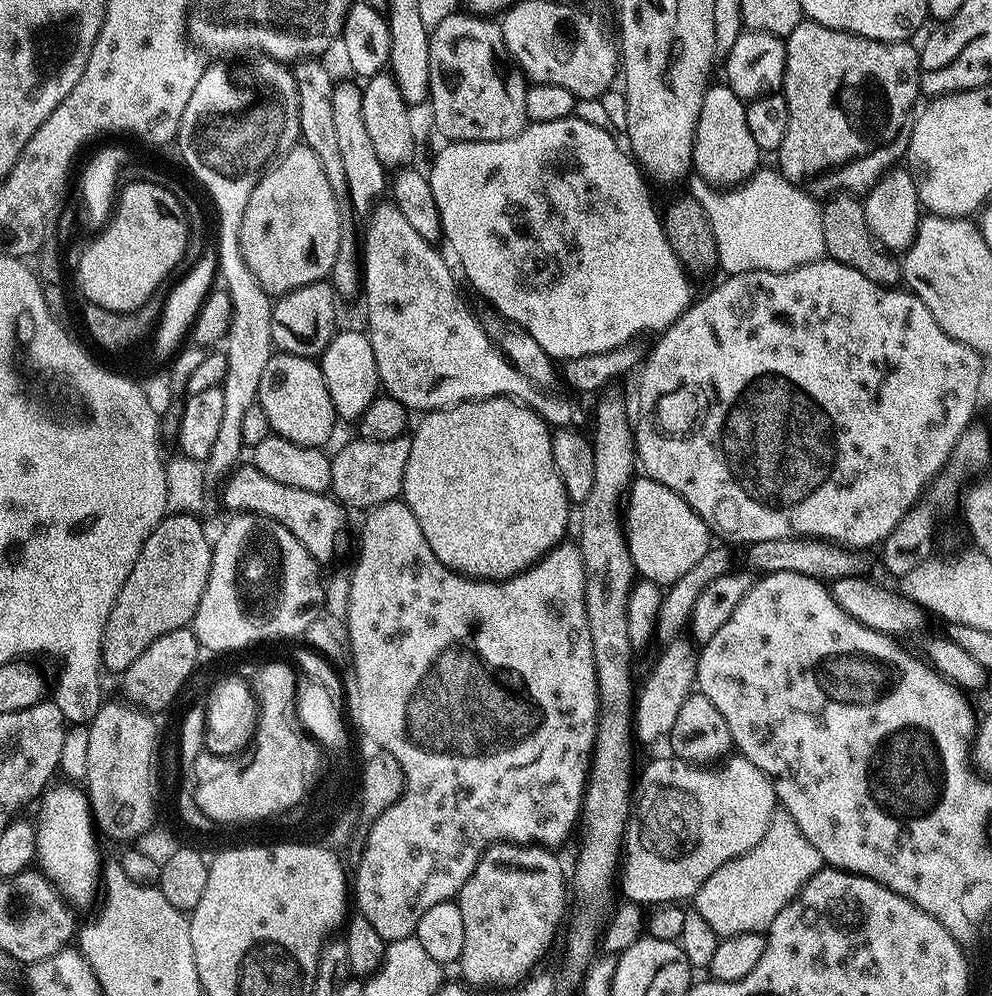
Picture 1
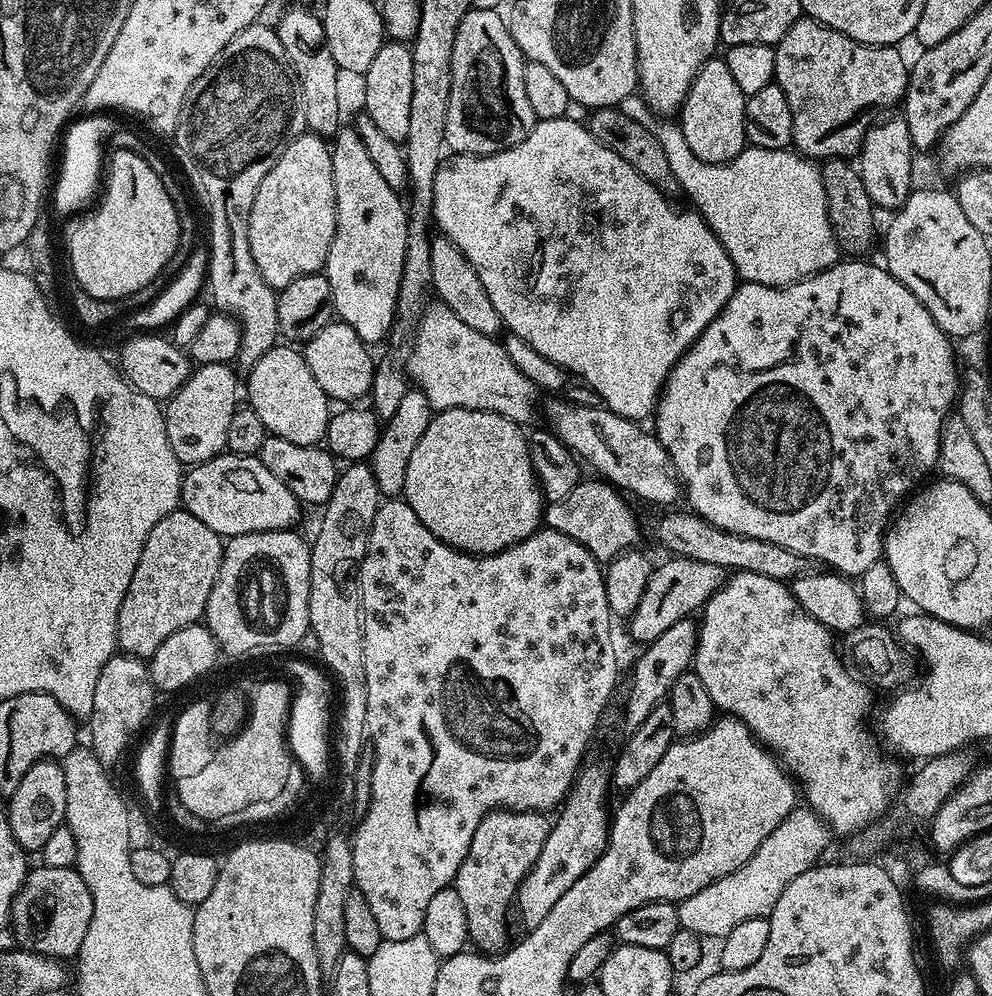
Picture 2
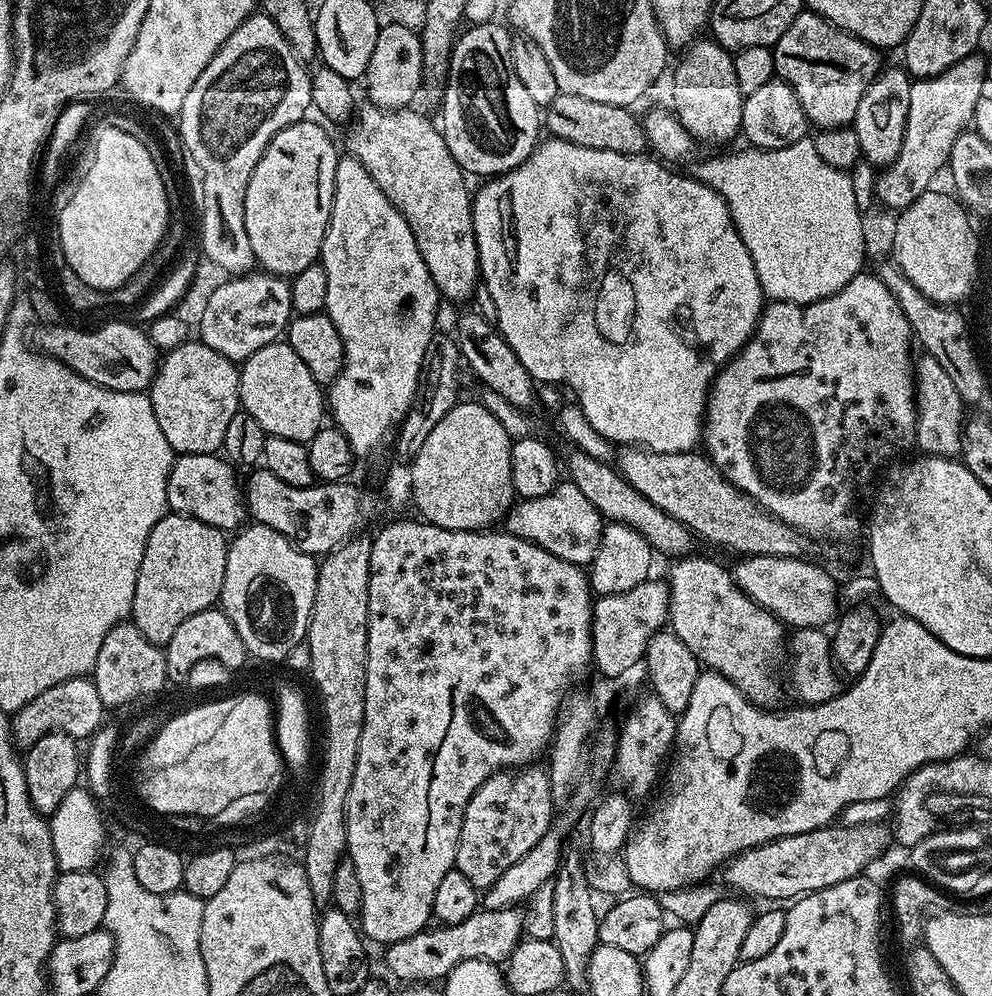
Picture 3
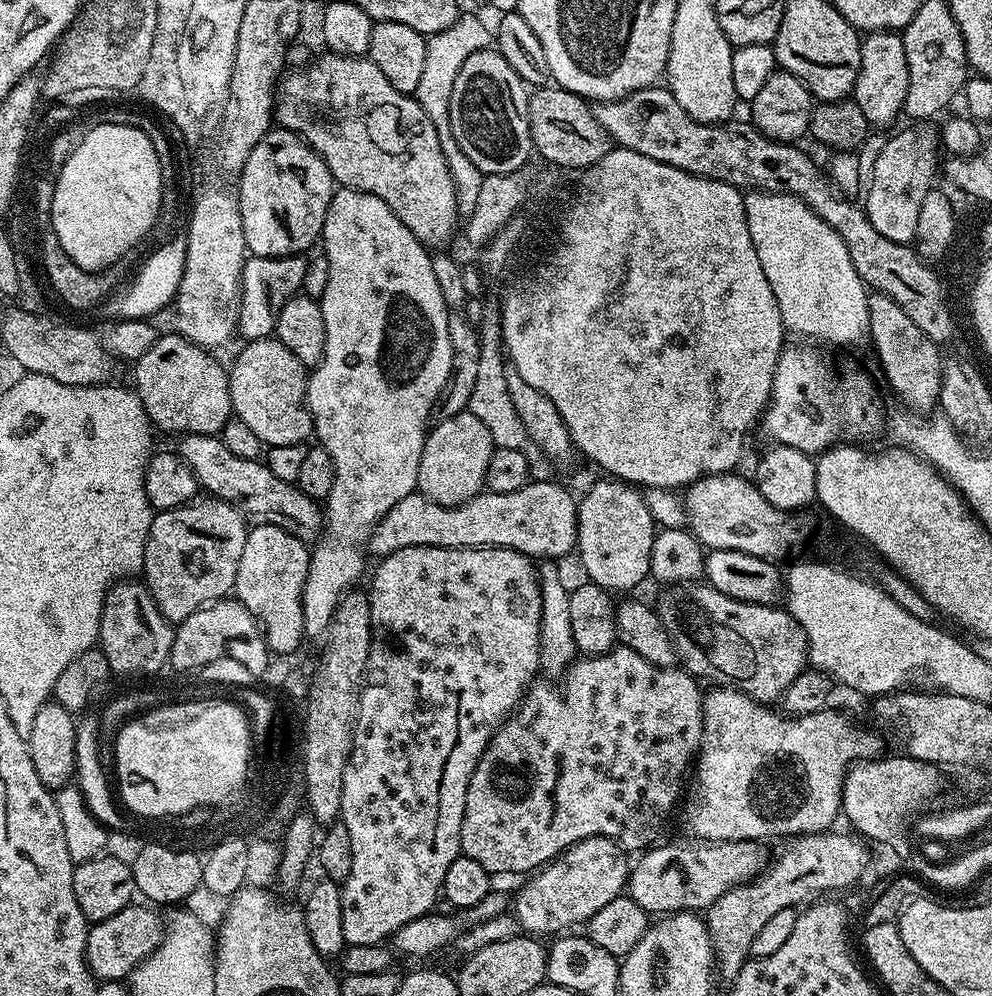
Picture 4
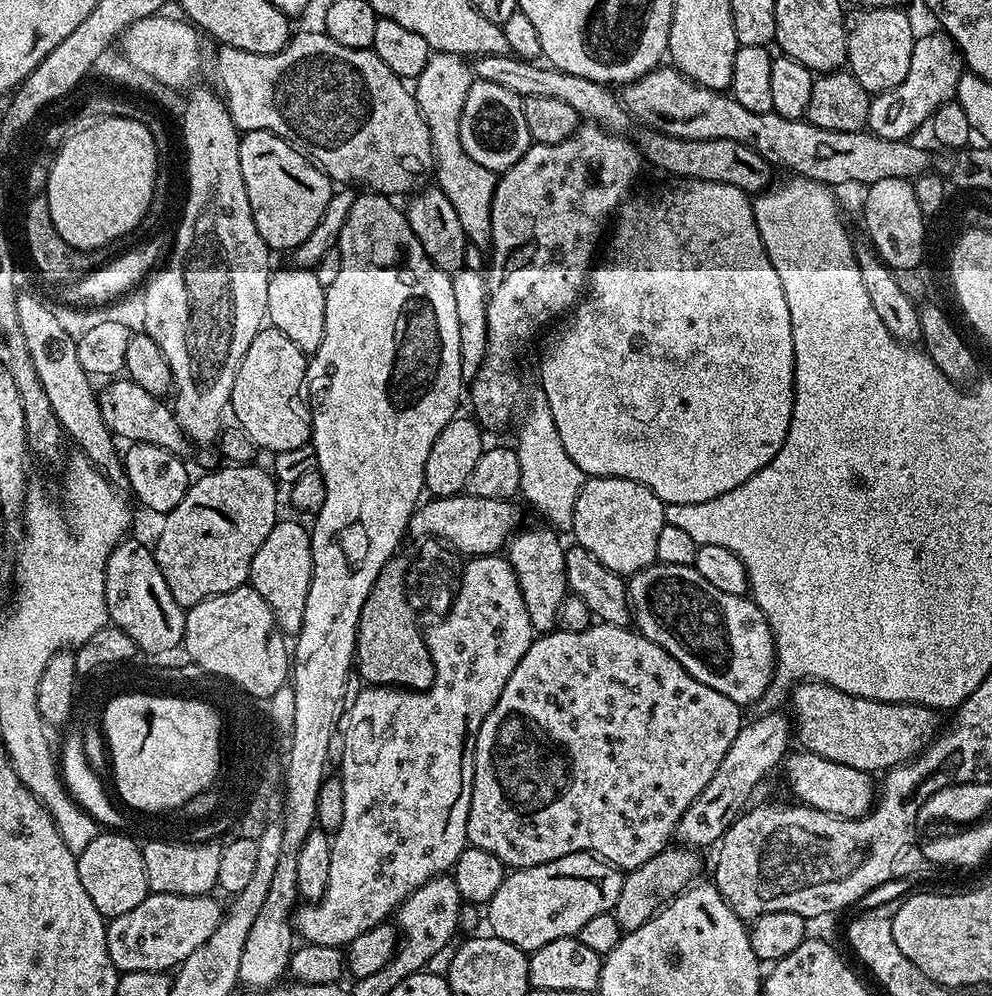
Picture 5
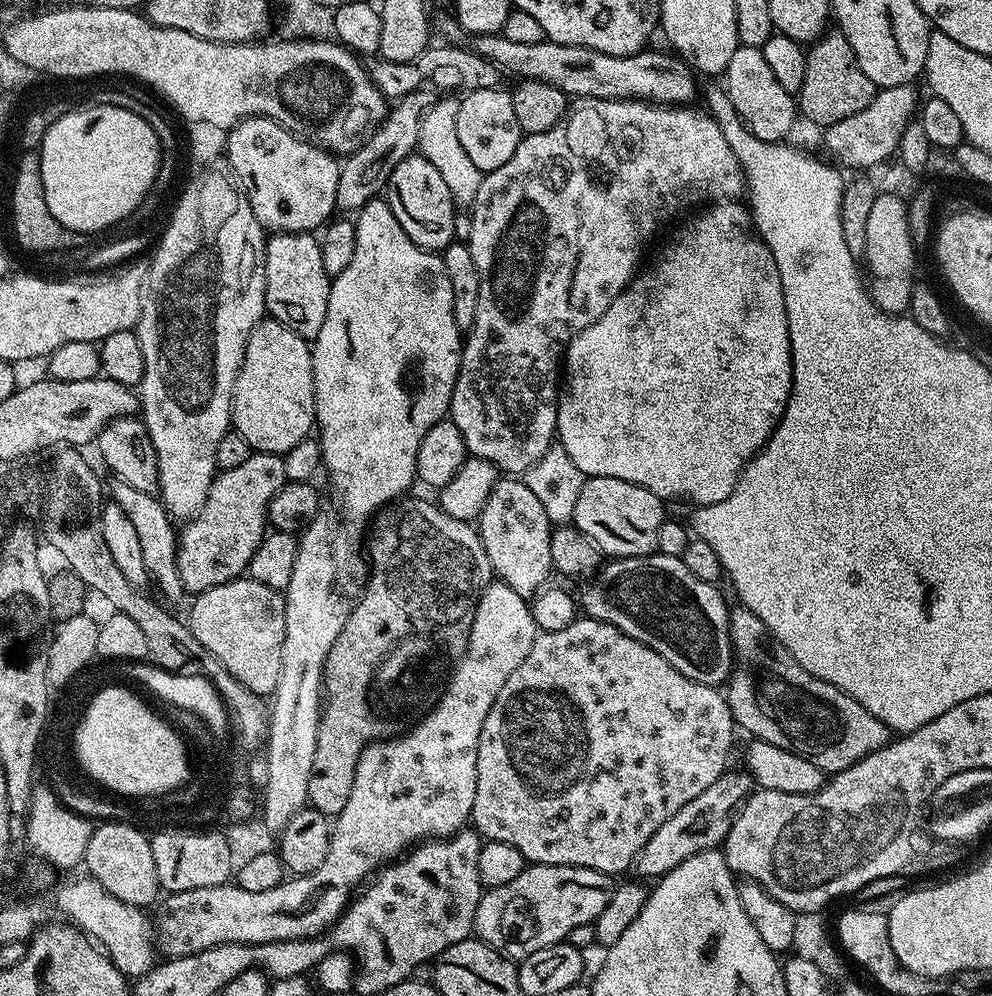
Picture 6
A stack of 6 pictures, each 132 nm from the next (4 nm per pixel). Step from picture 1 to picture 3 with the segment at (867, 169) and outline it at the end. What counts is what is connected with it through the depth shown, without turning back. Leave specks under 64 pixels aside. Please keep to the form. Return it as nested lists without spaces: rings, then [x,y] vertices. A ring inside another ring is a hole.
[[[802,10],[786,26],[786,34],[772,48],[776,76],[798,94],[809,125],[817,129],[842,128],[851,125],[858,114],[862,94],[882,70],[881,53],[865,40],[851,36],[823,20],[816,12]]]

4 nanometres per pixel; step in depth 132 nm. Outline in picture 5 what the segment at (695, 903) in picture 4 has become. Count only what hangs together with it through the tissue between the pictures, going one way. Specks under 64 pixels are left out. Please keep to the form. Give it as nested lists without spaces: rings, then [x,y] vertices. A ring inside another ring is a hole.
[[[683,846],[663,848],[650,862],[642,862],[642,866],[631,869],[622,882],[622,894],[618,894],[618,902],[614,915],[620,924],[621,933],[638,930],[651,916],[656,915],[668,901],[691,888],[701,879],[699,851]]]

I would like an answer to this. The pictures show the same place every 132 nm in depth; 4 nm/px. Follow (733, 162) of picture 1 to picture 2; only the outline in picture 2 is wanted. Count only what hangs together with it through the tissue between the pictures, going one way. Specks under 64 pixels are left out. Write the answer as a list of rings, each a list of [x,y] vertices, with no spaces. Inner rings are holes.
[[[723,58],[707,60],[698,70],[683,104],[678,109],[678,123],[686,134],[686,146],[702,158],[702,162],[725,164],[736,157],[746,146],[744,138],[744,101],[738,82],[730,75],[730,66]]]

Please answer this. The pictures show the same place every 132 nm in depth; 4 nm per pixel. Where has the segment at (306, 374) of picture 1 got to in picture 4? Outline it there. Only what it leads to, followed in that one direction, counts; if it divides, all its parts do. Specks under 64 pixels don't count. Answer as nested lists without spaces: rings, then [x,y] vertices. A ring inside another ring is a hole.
[[[275,338],[249,340],[230,364],[228,385],[235,419],[246,422],[265,446],[303,444],[313,435],[312,415],[308,412],[308,382],[304,365]]]

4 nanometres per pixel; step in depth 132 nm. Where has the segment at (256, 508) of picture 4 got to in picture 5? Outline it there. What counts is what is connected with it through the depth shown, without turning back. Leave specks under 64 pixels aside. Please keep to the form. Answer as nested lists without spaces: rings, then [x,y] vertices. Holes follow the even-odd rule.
[[[116,378],[105,392],[99,393],[100,413],[113,436],[124,442],[141,444],[150,442],[150,446],[162,446],[162,450],[183,453],[183,448],[190,444],[175,412],[161,397],[150,394],[150,390],[142,390],[133,380]]]

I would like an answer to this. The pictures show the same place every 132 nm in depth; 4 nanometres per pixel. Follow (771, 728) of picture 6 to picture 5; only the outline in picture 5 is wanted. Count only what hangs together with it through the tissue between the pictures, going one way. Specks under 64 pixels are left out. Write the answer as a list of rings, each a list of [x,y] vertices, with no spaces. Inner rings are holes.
[[[819,680],[800,682],[793,688],[796,688],[792,692],[792,708],[796,711],[794,736],[798,744],[800,740],[799,747],[830,762],[842,762],[842,766],[854,766],[854,770],[884,774],[890,768],[906,764],[916,759],[936,739],[942,728],[941,713],[935,708],[926,707],[925,704],[891,704],[851,696],[834,686],[821,684]]]

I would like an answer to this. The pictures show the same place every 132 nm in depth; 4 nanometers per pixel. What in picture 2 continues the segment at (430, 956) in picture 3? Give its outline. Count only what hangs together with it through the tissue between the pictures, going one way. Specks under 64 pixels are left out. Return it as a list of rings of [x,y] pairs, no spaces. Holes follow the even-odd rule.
[[[585,763],[577,775],[575,783],[572,784],[572,791],[565,796],[564,803],[559,809],[560,817],[555,817],[550,834],[542,846],[542,854],[538,854],[538,862],[534,862],[531,872],[522,881],[520,889],[516,892],[514,908],[517,913],[520,911],[520,920],[525,924],[525,929],[536,928],[538,922],[542,922],[542,918],[546,918],[546,914],[550,914],[554,902],[558,902],[558,898],[562,898],[562,894],[566,894],[566,890],[570,890],[570,886],[574,886],[574,882],[578,882],[578,878],[582,878],[582,874],[586,874],[586,870],[590,870],[590,866],[594,866],[596,859],[608,847],[610,831],[608,792],[610,793],[611,783],[612,774],[607,763],[605,765]]]

